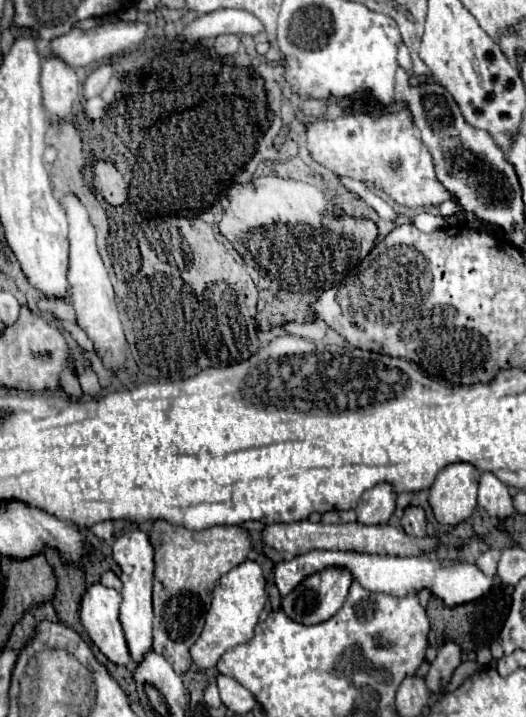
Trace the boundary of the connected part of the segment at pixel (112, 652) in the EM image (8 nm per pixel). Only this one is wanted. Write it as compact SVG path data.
M92 584L82 594L82 600L80 600L80 624L86 628L90 640L100 648L100 652L108 660L112 660L114 664L120 664L120 666L128 666L130 664L130 652L128 652L126 638L124 638L124 632L122 632L122 626L120 626L120 620L118 620L120 600L122 600L120 592L116 592L112 588L106 588L102 584Z

